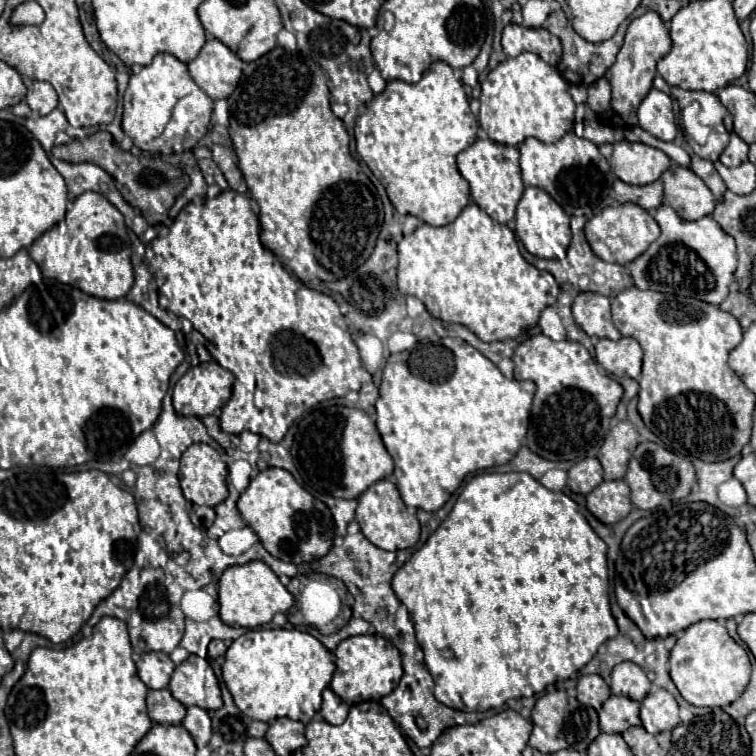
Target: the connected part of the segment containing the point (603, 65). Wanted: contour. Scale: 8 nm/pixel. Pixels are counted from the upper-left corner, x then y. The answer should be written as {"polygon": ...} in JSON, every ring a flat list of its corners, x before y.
{"polygon":[[555,10,555,12,543,22,543,28,547,28,551,34,559,36,559,40,561,40,561,44,563,44,563,56,561,56,561,62,559,62,559,66,557,66,559,74,561,74,569,84,585,84,585,86,589,86,589,84,593,84,595,80,599,80,599,78,605,74,605,70,615,62,615,56,617,56,617,52,619,52,619,48,621,48,621,44,623,44,623,34,625,34,625,30,621,30,621,26,619,26,619,30,615,32,615,36,609,38,609,40,605,40,605,42,599,42,599,44,585,42,585,40,573,30,573,26,571,26,569,20,565,18,563,10]]}

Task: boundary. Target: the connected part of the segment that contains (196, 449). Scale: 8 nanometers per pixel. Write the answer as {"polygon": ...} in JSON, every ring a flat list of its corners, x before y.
{"polygon":[[191,444,181,456,183,496,193,504,217,506,227,498,227,464,209,444]]}

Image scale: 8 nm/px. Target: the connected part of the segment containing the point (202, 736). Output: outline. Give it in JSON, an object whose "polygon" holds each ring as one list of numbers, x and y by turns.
{"polygon":[[189,706,187,708,187,716,183,720,183,726,193,736,197,748,203,748,203,746,209,744,209,738,211,738,211,718,209,718,207,710,203,710,199,706]]}

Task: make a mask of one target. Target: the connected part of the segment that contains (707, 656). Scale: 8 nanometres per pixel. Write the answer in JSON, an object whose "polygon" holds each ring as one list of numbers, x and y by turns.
{"polygon":[[699,620,683,630,671,650,671,680,681,696,693,706,727,706,737,700,751,676,751,662,745,652,717,620]]}

